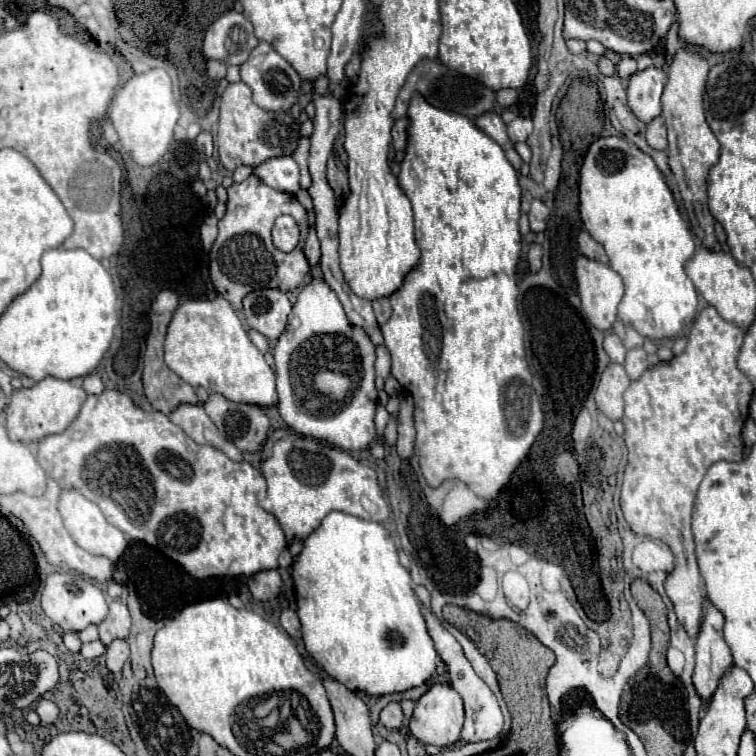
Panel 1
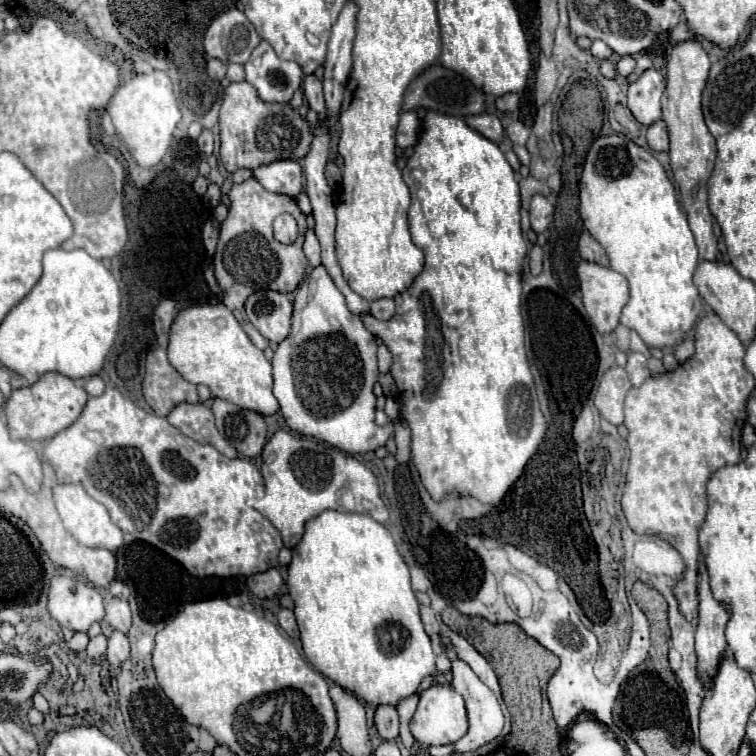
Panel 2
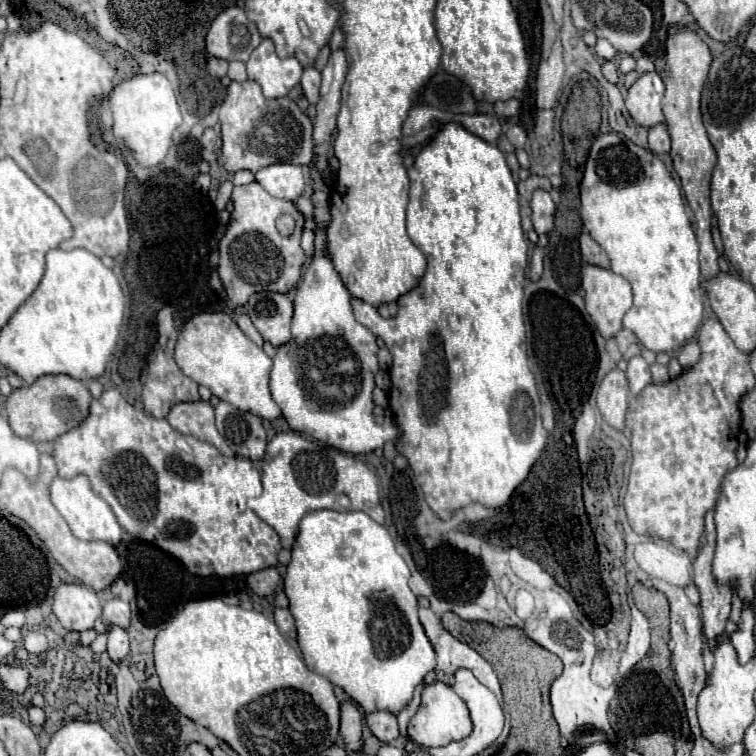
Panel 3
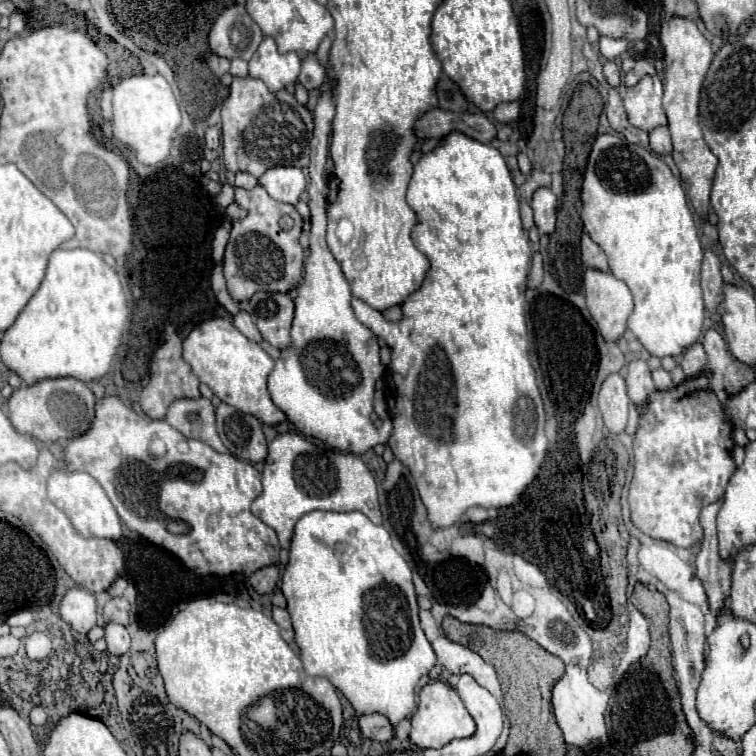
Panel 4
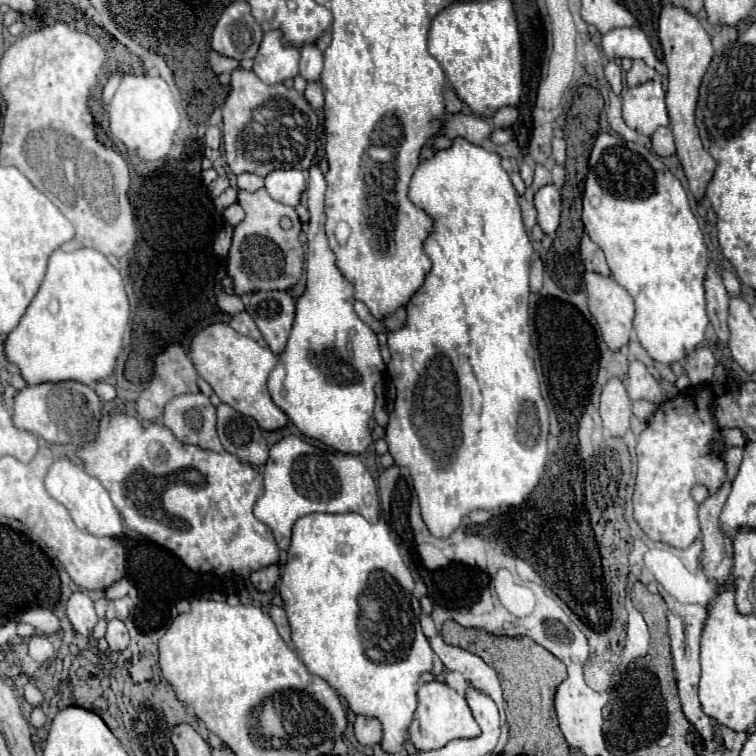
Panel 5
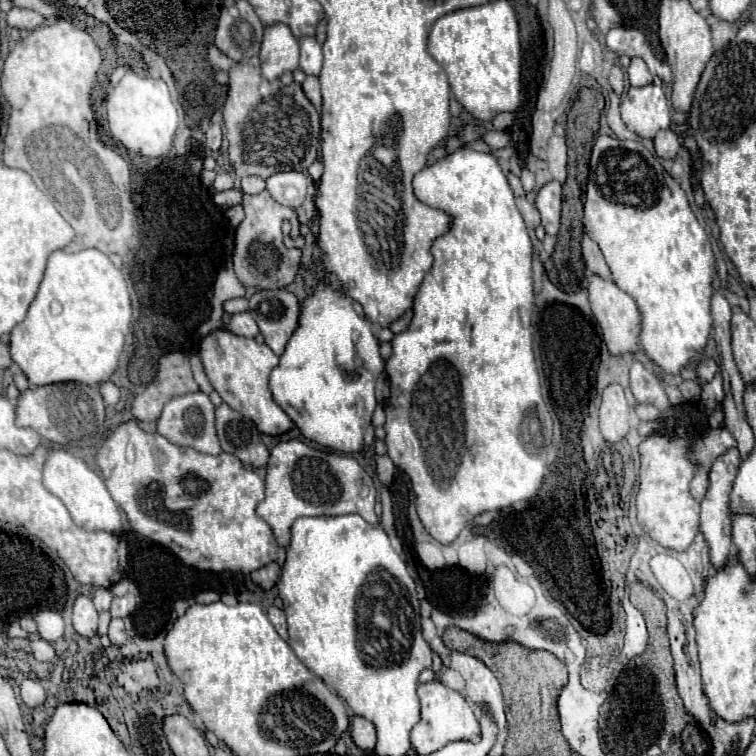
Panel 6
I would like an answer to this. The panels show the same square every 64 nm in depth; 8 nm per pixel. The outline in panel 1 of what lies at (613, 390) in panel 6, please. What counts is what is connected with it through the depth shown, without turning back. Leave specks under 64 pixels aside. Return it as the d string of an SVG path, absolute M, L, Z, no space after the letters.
M608 364L608 368L602 372L598 390L596 390L596 406L600 412L604 412L610 420L620 420L624 414L624 390L628 388L630 380L624 372L622 364Z

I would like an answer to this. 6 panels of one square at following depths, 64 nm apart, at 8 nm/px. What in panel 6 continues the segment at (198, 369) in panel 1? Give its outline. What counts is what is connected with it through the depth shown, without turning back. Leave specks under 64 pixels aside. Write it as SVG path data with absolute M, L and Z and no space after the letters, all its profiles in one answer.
M220 328L212 330L200 340L198 354L210 384L232 410L248 416L260 432L270 436L284 434L292 428L292 420L272 400L272 392L268 388L268 378L272 368L278 364L278 356L266 344L258 344L254 338L242 338L226 328Z

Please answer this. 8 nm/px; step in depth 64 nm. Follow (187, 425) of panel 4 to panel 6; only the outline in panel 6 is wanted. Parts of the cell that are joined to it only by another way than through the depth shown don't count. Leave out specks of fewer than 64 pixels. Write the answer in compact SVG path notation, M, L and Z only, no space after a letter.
M194 392L194 394L172 398L162 410L162 416L158 420L158 432L178 446L190 446L204 454L222 452L218 436L216 436L216 428L214 428L214 404L204 392Z

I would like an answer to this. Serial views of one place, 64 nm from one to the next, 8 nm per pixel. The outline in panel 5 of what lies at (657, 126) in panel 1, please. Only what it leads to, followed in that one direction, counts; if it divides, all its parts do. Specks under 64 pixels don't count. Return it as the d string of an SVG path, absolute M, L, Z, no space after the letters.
M658 128L654 134L652 134L652 150L666 158L666 156L672 156L676 152L676 144L674 144L674 138L672 138L672 132L670 128Z

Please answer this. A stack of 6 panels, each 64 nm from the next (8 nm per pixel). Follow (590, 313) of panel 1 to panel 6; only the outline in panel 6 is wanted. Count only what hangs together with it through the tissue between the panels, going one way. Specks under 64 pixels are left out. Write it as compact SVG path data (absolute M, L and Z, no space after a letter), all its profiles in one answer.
M590 276L588 278L588 294L590 294L590 308L592 314L596 316L602 334L604 334L604 342L610 350L610 354L620 356L620 354L628 354L628 352L636 352L638 350L638 336L640 336L640 310L634 302L632 296L628 296L624 290L620 290L612 280L602 280L600 276Z

